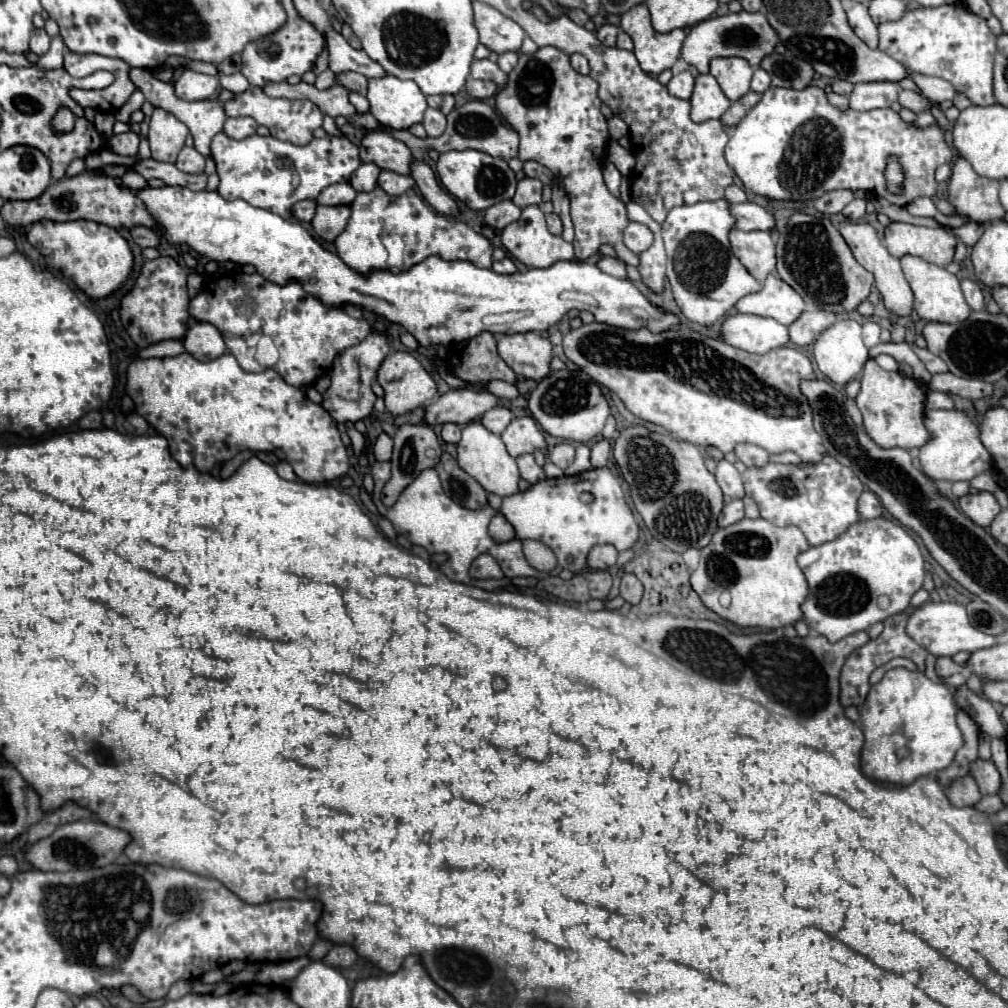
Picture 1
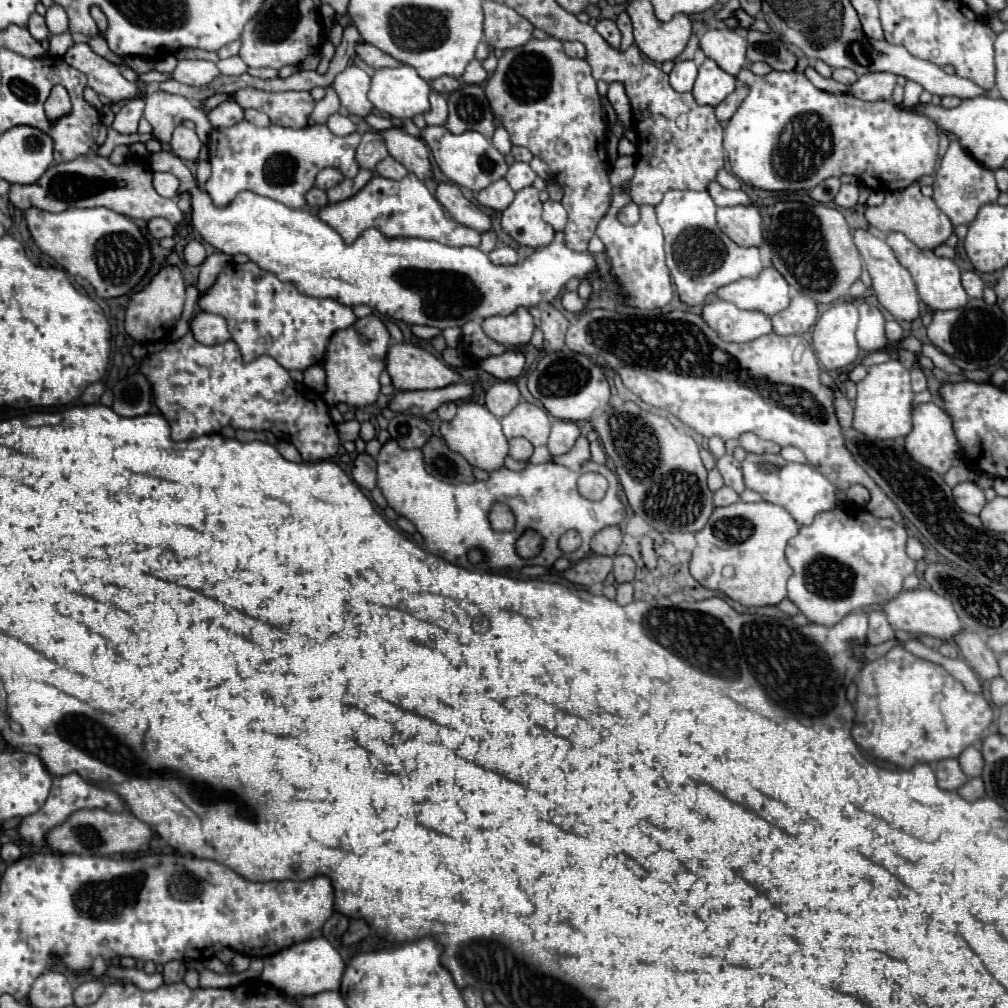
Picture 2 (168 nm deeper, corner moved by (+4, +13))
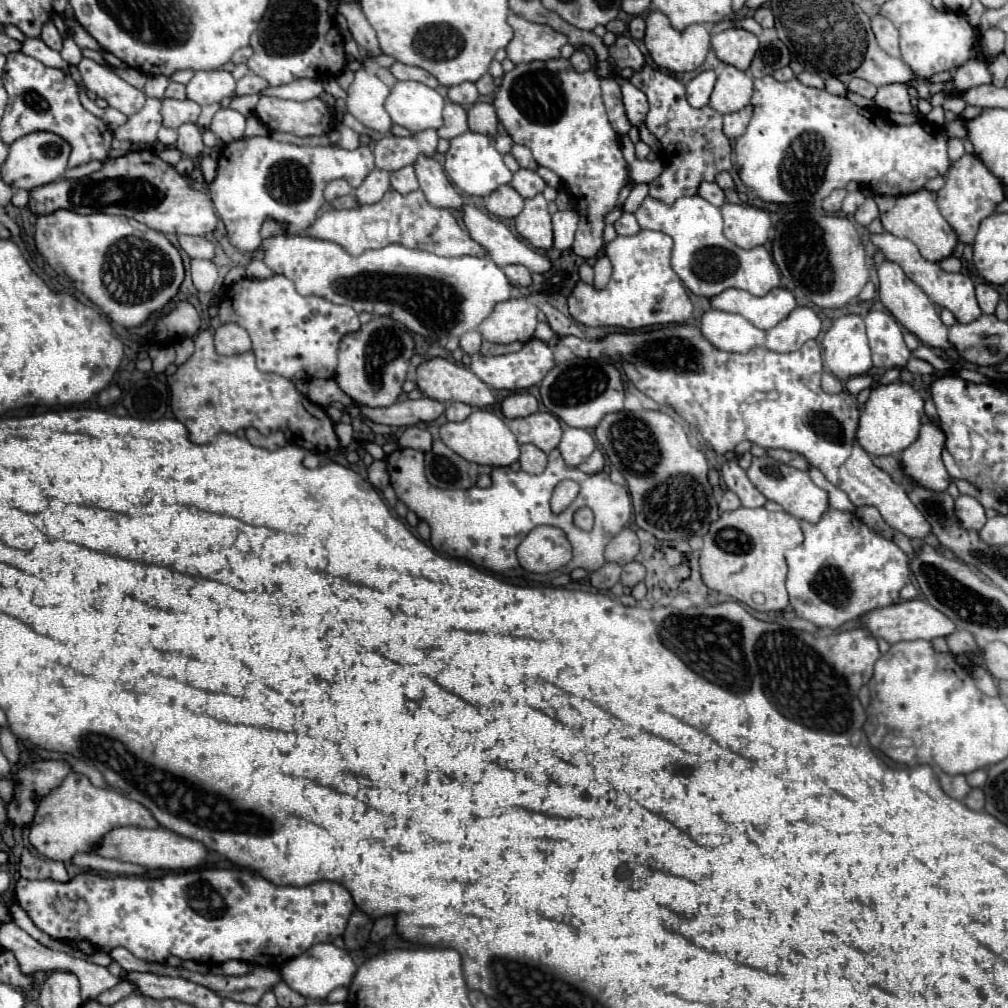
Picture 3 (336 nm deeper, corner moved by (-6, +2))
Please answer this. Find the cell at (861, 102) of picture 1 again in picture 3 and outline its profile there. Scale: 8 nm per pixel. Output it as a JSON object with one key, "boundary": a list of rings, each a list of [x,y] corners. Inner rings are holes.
{"boundary":[[[883,85],[877,89],[875,107],[879,111],[897,111],[897,113],[913,113],[915,109],[909,103],[909,93],[905,85]]]}

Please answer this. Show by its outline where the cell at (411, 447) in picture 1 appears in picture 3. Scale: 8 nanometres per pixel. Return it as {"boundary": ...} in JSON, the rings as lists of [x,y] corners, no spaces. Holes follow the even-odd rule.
{"boundary":[[[407,427],[403,431],[403,435],[399,437],[399,445],[401,447],[409,447],[409,449],[417,449],[417,451],[431,451],[431,443],[433,437],[427,429],[421,427]]]}

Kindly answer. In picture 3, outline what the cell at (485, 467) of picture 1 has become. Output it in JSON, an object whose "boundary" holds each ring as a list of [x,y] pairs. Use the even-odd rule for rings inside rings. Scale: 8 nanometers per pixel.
{"boundary":[[[475,409],[465,421],[461,423],[445,423],[441,427],[441,441],[451,447],[457,455],[463,455],[463,459],[487,465],[487,467],[509,467],[519,459],[519,443],[511,429],[505,425],[501,417],[487,409]]]}

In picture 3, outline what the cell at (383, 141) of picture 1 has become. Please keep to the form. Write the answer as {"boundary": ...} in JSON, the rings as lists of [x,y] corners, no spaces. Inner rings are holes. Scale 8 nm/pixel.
{"boundary":[[[419,155],[419,159],[415,161],[415,173],[421,185],[421,191],[425,193],[427,201],[435,207],[447,207],[447,209],[459,209],[463,205],[461,195],[455,191],[455,187],[451,185],[451,181],[445,175],[443,165],[433,159],[433,157],[425,157]]]}

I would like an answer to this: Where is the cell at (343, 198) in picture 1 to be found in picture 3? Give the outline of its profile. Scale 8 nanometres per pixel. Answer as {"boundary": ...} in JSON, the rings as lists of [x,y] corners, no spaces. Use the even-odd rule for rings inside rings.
{"boundary":[[[335,179],[335,181],[331,181],[325,187],[325,199],[327,201],[333,201],[333,199],[343,197],[343,195],[349,195],[349,193],[353,193],[353,187],[347,181],[343,181],[343,179]]]}

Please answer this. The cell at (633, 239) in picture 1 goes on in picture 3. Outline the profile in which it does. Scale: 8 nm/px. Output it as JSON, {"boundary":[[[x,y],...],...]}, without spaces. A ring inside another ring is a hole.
{"boundary":[[[623,213],[621,219],[615,223],[615,229],[619,235],[637,235],[641,231],[633,213]]]}

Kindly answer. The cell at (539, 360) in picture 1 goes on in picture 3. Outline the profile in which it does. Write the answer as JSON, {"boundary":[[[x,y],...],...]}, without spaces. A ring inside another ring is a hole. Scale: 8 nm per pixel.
{"boundary":[[[509,299],[495,307],[489,319],[479,325],[481,335],[491,343],[527,343],[537,327],[537,307],[525,299]]]}

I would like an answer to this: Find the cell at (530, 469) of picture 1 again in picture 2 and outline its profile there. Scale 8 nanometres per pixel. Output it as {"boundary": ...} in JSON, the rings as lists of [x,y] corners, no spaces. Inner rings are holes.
{"boundary":[[[511,438],[509,440],[509,456],[521,462],[527,462],[533,454],[533,444],[525,438]]]}

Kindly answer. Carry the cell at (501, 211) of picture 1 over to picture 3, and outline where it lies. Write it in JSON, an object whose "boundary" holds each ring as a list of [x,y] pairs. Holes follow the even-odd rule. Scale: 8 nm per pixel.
{"boundary":[[[503,185],[495,193],[485,197],[485,207],[491,215],[513,219],[523,211],[523,197],[511,185]]]}

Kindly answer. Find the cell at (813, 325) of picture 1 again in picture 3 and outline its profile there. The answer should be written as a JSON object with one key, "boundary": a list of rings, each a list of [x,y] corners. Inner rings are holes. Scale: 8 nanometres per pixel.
{"boundary":[[[797,307],[787,319],[767,331],[765,349],[777,353],[797,351],[809,339],[817,339],[821,331],[821,319],[811,307]]]}

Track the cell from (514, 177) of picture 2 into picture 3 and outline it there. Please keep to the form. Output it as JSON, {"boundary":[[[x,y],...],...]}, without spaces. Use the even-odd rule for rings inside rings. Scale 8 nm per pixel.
{"boundary":[[[519,169],[519,171],[513,175],[511,187],[513,187],[523,199],[529,199],[529,197],[535,197],[537,193],[541,193],[541,191],[545,189],[545,183],[543,183],[543,179],[541,179],[535,171]]]}

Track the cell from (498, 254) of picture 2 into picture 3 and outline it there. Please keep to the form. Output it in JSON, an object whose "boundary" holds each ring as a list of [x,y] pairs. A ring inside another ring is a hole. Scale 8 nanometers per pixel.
{"boundary":[[[505,265],[503,271],[515,285],[527,287],[531,283],[531,271],[527,267],[523,267],[523,265]]]}

